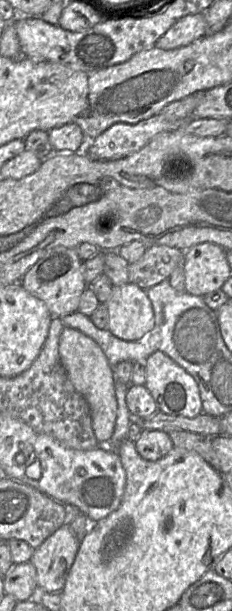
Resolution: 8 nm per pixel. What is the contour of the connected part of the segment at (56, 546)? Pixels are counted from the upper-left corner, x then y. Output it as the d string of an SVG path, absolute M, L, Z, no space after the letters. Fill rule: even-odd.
M65 523L34 550L30 561L37 572L38 594L61 594L79 546L70 525Z

